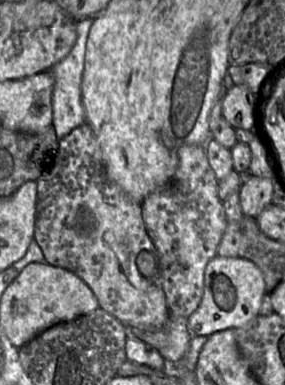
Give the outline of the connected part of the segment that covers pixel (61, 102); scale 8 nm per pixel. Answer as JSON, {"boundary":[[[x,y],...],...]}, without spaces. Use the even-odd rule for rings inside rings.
{"boundary":[[[83,18],[77,21],[76,41],[72,49],[50,69],[55,80],[52,92],[52,125],[59,140],[86,122],[86,113],[82,102],[81,83],[84,71],[86,40],[92,21],[92,18]]]}

